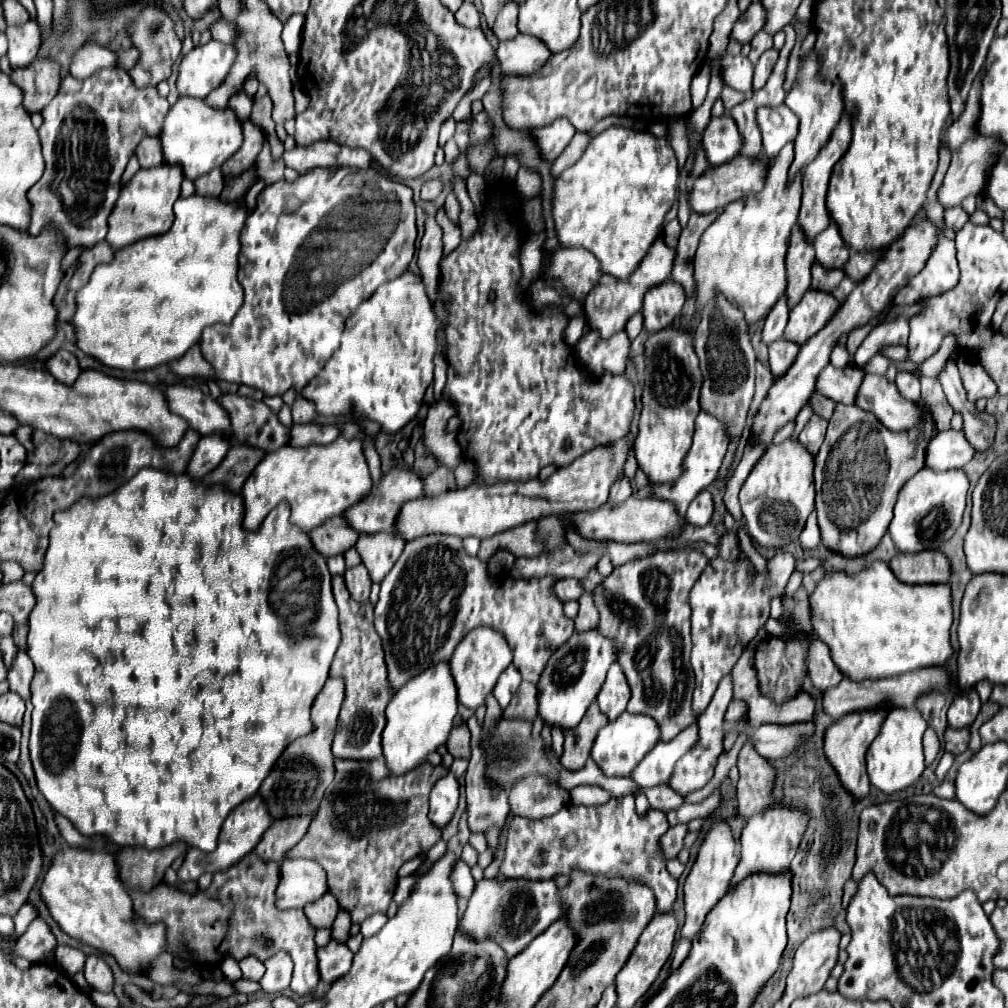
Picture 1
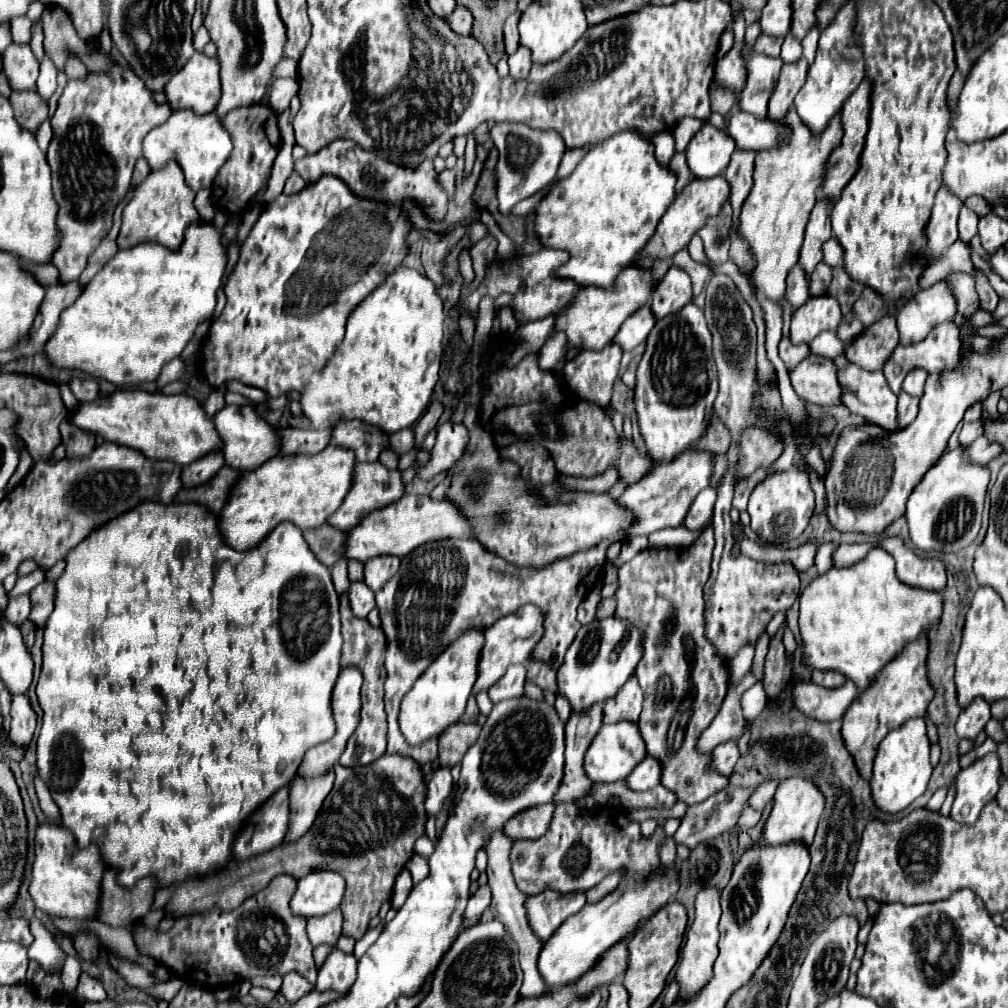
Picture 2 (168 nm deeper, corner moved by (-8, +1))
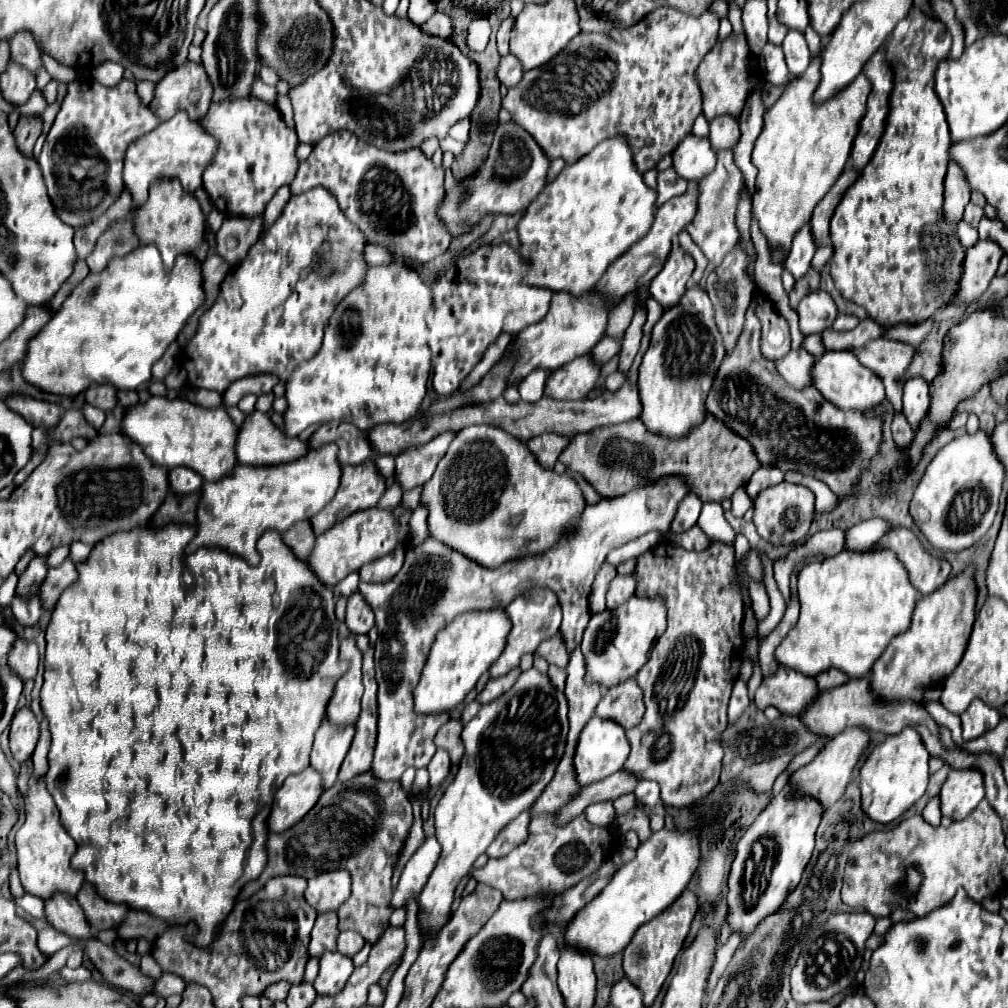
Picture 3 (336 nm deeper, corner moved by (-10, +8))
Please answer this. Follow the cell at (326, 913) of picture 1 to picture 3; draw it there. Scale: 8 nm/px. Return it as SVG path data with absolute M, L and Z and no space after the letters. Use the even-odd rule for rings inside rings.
M324 912L318 914L312 938L308 944L308 956L310 958L320 958L326 950L334 952L336 950L336 938L338 938L338 916L336 912Z

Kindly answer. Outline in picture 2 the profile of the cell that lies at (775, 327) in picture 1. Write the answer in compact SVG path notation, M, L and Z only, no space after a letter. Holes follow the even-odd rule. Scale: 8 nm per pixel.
M796 265L792 267L788 279L786 279L786 301L790 303L792 311L796 311L802 303L806 303L808 299L808 279L806 275L802 275L802 269Z

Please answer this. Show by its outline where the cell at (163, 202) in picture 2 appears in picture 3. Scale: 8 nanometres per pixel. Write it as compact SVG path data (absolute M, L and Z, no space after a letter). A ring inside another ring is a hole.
M164 180L156 182L152 186L152 192L148 196L148 204L144 208L136 208L136 234L140 236L142 244L154 244L160 250L160 256L164 260L164 266L172 270L176 256L190 254L198 262L206 260L206 254L210 250L206 242L206 220L200 210L198 200L192 194L186 194L176 180L172 184L164 184Z

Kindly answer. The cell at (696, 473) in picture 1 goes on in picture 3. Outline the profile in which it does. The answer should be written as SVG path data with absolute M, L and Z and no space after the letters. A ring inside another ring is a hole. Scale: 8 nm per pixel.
M670 476L664 480L658 480L654 484L644 484L640 488L634 488L628 496L620 496L616 500L600 500L598 504L586 506L580 514L580 520L576 526L562 536L550 550L536 554L536 556L522 556L516 560L510 560L498 568L484 568L480 564L472 564L472 560L466 560L458 552L452 552L450 548L444 548L444 544L436 544L434 540L426 540L416 550L406 552L404 568L384 584L358 584L358 592L368 602L376 616L378 626L378 640L376 640L376 682L378 682L378 738L374 748L374 760L372 760L372 776L378 780L390 782L400 780L406 768L426 768L432 760L436 746L434 736L442 724L450 720L450 712L438 712L438 714L418 714L414 712L414 688L420 680L428 650L432 646L432 640L440 628L444 628L448 622L454 620L454 616L470 610L490 610L490 608L506 608L520 592L532 588L532 586L546 586L550 588L562 606L564 620L560 626L560 632L568 644L568 650L572 652L580 644L580 636L584 632L584 626L588 626L590 620L590 608L588 608L588 596L594 582L596 572L600 570L606 554L614 548L624 546L630 540L636 540L644 536L646 532L658 530L668 532L668 524L672 522L672 516L676 514L676 504L688 494L688 488L684 480Z

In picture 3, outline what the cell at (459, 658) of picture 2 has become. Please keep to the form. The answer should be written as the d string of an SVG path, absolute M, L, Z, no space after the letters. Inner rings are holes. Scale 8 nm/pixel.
M504 608L482 610L482 612L464 612L458 614L446 628L436 634L436 640L430 648L426 666L422 670L420 684L414 692L416 712L444 712L454 710L466 694L476 686L478 678L488 672L488 668L500 658L506 646L506 636L512 628L510 616Z

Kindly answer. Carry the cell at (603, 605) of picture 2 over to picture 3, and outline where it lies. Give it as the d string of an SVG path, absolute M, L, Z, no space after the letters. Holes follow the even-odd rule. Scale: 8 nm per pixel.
M634 574L616 576L610 582L610 588L608 588L608 594L606 594L608 608L616 608L616 606L624 604L624 600L632 598L634 592L636 592L636 576Z

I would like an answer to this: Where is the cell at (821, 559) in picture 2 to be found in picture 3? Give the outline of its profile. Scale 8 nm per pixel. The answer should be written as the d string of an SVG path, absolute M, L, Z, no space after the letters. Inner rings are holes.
M870 518L866 522L860 522L848 530L846 548L848 550L866 550L868 546L876 544L876 540L880 540L890 528L892 528L892 524L884 518Z

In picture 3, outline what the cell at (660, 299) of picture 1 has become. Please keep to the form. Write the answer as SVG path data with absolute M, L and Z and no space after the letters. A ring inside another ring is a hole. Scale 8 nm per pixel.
M674 244L662 272L656 274L650 282L652 298L660 302L662 308L676 304L686 290L686 282L690 280L692 270L694 270L694 258L686 254L678 244Z

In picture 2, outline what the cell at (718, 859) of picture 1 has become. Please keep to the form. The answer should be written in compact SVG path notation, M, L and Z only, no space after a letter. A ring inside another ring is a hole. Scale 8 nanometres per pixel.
M702 887L702 891L696 895L696 917L686 933L686 943L682 947L682 959L676 969L676 979L680 983L678 997L694 997L700 987L704 987L710 979L710 971L714 965L714 959L718 955L718 921L720 921L720 887Z

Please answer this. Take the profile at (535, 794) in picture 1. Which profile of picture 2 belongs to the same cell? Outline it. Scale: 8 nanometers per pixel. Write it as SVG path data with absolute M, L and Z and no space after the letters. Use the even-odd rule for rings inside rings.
M548 803L548 805L536 805L536 807L528 807L520 813L516 813L514 817L510 817L504 825L504 831L516 841L516 839L538 839L540 835L546 833L546 829L550 827L552 815L554 815L556 805Z

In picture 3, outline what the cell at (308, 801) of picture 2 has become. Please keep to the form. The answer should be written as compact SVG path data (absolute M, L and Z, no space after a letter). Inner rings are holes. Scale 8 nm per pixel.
M328 718L322 720L322 726L316 732L310 766L324 776L324 788L330 788L336 782L340 764L352 744L354 726L334 726Z

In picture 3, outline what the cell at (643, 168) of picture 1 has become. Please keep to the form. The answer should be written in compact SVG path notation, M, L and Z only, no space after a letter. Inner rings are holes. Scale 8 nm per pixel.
M604 140L604 144L598 144L588 156L576 160L576 164L566 164L556 180L544 186L544 192L536 196L518 222L520 258L528 262L524 282L552 292L568 292L570 296L590 292L606 268L646 236L654 220L654 200L656 192L648 188L640 172L632 168L632 152L628 152L624 140Z

